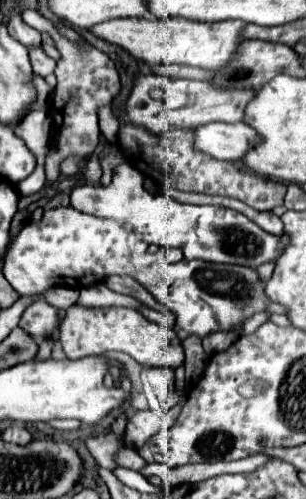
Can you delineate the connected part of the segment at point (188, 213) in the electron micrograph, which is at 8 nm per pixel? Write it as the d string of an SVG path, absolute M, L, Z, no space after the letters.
M129 163L115 167L113 181L109 185L81 185L70 193L70 205L83 213L97 217L117 219L141 233L145 243L163 247L179 247L187 259L203 259L211 263L231 263L257 269L263 263L277 261L281 257L281 239L255 227L245 215L215 207L215 205L189 205L179 203L167 195L151 195L143 187L143 175Z

